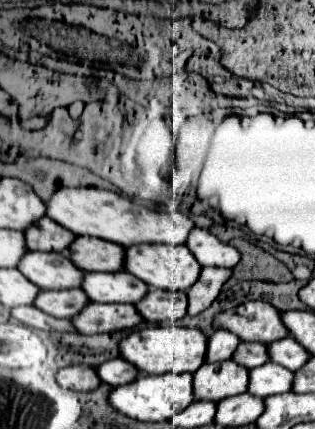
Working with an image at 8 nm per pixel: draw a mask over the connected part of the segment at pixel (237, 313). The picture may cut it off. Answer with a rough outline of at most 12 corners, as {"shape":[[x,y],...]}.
{"shape":[[247,301],[217,327],[267,345],[289,335],[281,311]]}

